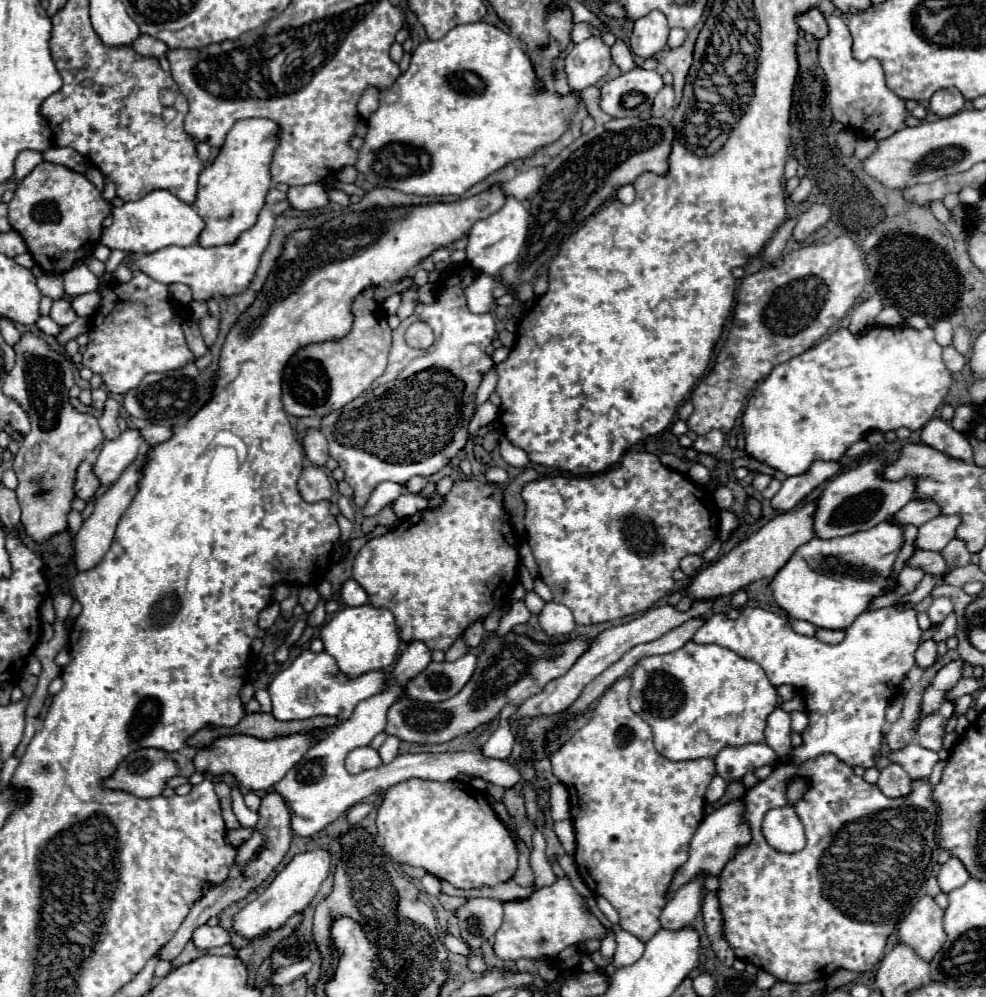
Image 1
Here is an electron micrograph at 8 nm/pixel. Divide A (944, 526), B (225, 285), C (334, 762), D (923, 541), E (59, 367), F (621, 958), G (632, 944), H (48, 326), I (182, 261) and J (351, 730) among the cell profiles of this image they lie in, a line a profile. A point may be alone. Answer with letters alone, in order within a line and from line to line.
A D
B I
C J
E
F G
H

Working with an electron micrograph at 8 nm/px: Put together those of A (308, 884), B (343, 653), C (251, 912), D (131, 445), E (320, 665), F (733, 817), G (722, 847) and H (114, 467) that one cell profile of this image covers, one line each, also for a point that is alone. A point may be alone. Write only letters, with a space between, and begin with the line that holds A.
A C
B
D H
E
F G

